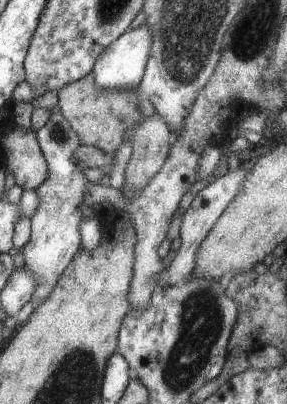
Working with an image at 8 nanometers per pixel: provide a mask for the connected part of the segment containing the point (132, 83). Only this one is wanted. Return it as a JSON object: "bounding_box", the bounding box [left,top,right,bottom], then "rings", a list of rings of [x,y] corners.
{"bounding_box":[93,25,151,91],"rings":[[[139,25],[131,31],[123,33],[116,41],[105,47],[93,65],[97,89],[127,89],[135,91],[140,87],[148,63],[149,49],[151,49],[151,31],[147,25]]]}

